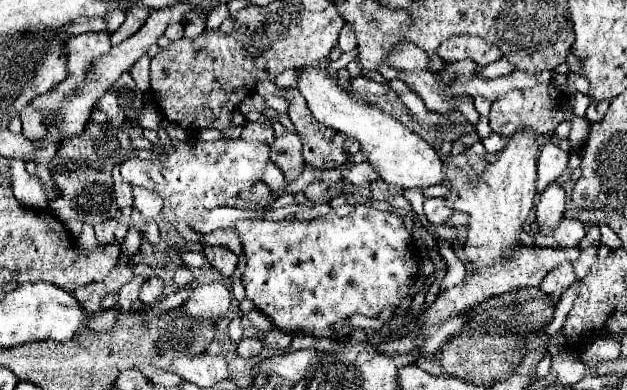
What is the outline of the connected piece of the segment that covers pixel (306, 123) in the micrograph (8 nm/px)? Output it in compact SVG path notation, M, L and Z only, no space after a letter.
M296 88L284 90L282 96L290 100L288 116L302 138L306 164L330 170L344 164L346 156L352 156L360 150L356 140L348 140L348 136L340 136L340 132L332 132L330 128L324 128L324 124L316 122L304 104L304 96L300 96Z

